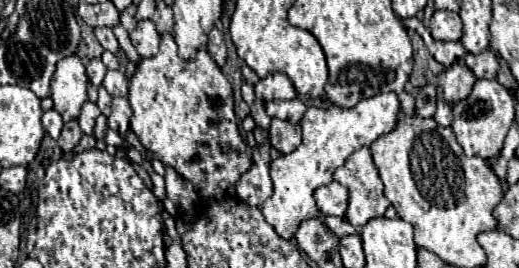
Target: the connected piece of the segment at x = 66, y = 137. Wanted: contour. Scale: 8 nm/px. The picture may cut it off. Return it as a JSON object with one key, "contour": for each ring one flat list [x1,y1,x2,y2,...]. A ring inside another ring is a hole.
{"contour":[[73,119,73,121,69,121,65,127,63,127,63,131,61,131,61,137,57,139,57,143,59,143,59,147,63,149,63,151,73,151,73,147,79,143,79,139,81,139,81,129,79,129,79,123]]}

